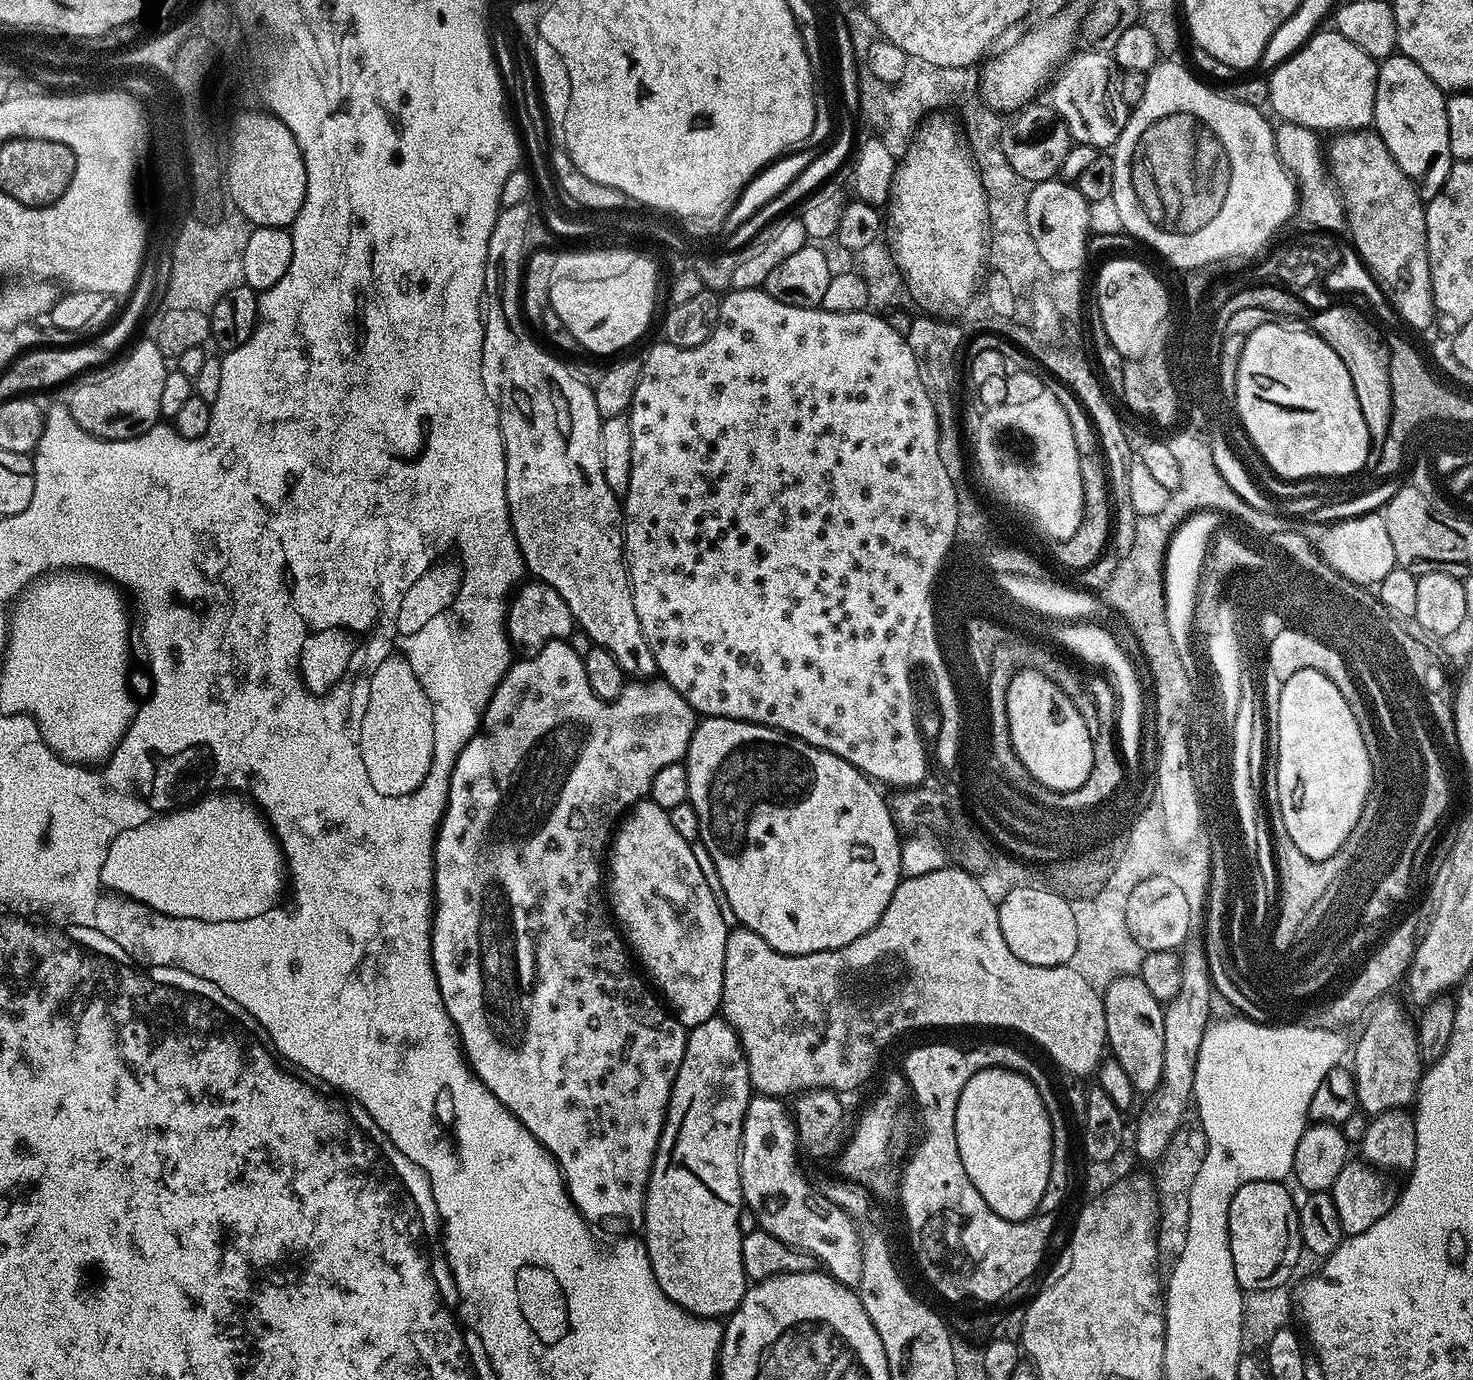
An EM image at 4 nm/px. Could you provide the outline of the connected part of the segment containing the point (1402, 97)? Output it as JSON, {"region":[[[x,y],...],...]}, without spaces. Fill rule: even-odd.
{"region":[[[1399,54],[1379,61],[1372,124],[1380,135],[1379,143],[1385,153],[1392,156],[1400,173],[1421,189],[1424,187],[1428,194],[1440,191],[1454,163],[1450,154],[1450,130],[1446,122],[1447,105],[1444,89],[1432,81],[1430,74],[1426,74],[1418,62]]]}

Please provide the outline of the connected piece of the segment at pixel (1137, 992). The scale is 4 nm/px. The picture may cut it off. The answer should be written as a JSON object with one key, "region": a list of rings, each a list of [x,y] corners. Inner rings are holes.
{"region":[[[1120,974],[1103,989],[1108,1048],[1114,1059],[1126,1070],[1135,1091],[1151,1094],[1163,1076],[1164,1011],[1162,1002],[1150,994],[1139,975]]]}

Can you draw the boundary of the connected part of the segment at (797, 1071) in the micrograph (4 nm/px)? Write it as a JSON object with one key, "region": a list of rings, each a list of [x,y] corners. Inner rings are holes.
{"region":[[[743,926],[737,929],[737,932],[736,929],[729,931],[726,942],[722,1012],[739,1031],[740,1043],[748,1057],[748,1076],[753,1089],[765,1096],[782,1098],[786,1092],[793,1093],[798,1089],[828,1088],[845,1094],[858,1087],[871,1074],[872,1066],[878,1060],[878,1056],[872,1054],[872,1044],[868,1044],[868,1048],[856,1048],[856,1056],[844,1056],[844,1052],[836,1052],[836,1056],[820,1056],[820,1052],[812,1052],[812,1044],[820,1044],[820,1036],[816,1036],[816,1028],[808,1024],[808,1016],[820,1016],[820,1012],[792,1012],[792,992],[776,992],[776,988],[792,988],[792,980],[800,984],[800,968],[808,972],[808,968],[820,968],[820,964],[816,964],[816,960],[800,960],[797,956],[780,960],[782,953],[774,951],[758,934]]]}

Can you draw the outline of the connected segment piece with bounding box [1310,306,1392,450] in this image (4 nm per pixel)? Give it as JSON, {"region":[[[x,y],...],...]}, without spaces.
{"region":[[[1331,306],[1324,311],[1313,311],[1310,317],[1311,331],[1321,336],[1330,346],[1330,350],[1334,350],[1334,354],[1338,354],[1342,362],[1346,362],[1346,370],[1350,370],[1350,378],[1358,394],[1358,406],[1362,406],[1362,418],[1368,427],[1368,439],[1371,447],[1379,450],[1387,438],[1392,412],[1388,357],[1385,349],[1379,343],[1376,345],[1376,340],[1368,333],[1363,318],[1352,308]]]}

